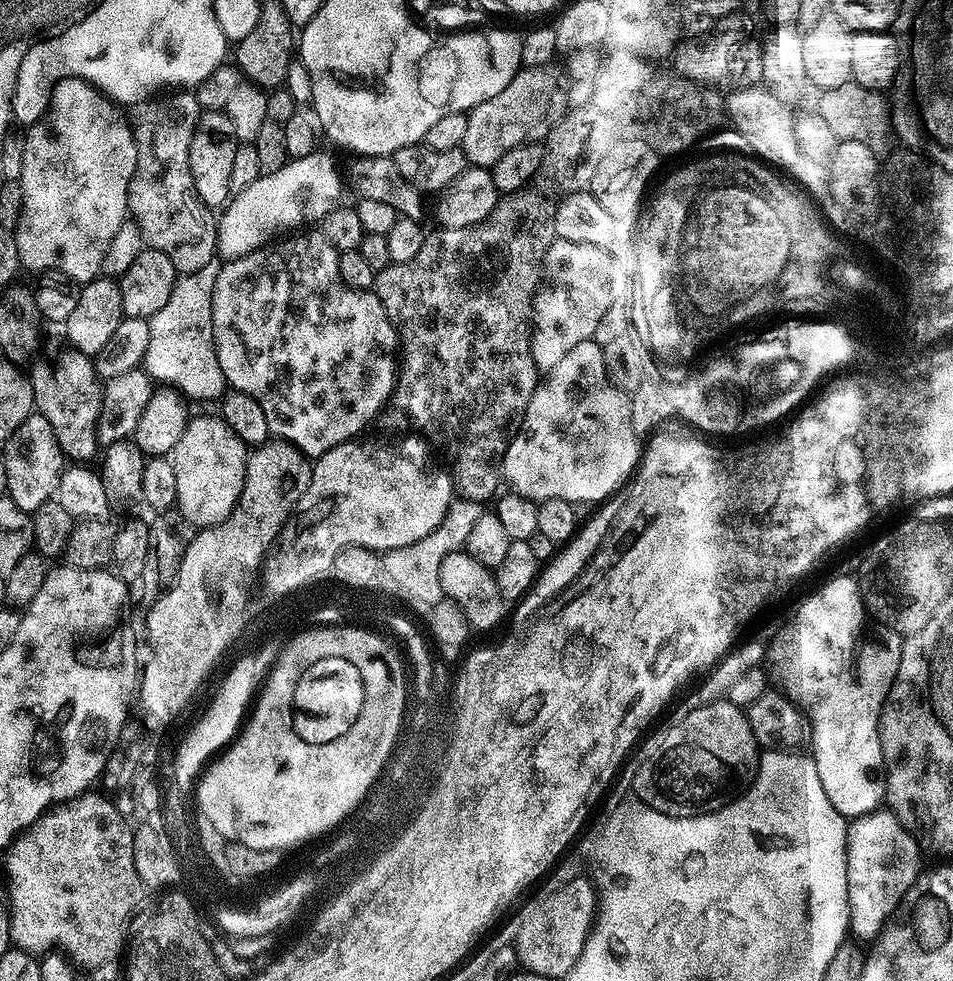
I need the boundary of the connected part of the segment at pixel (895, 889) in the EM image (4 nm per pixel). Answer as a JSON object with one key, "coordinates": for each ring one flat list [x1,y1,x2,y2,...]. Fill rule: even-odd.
{"coordinates":[[890,810,867,812,849,823,846,846,848,927,857,941,875,940,885,924,896,916,896,908,902,902,906,890,914,886,916,877,922,871,920,856,920,845]]}

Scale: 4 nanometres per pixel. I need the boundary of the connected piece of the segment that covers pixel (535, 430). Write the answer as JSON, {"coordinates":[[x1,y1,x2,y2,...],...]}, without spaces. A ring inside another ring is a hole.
{"coordinates":[[589,338,570,346,566,354,560,354,554,358,554,362,547,364,545,368,539,369,533,375,532,384,528,388,526,396,526,414,520,424,520,429,508,444,508,449,504,455,504,467,502,469,503,479,507,487,513,492,522,494,526,498,541,502,546,499,564,499,571,502,588,504,591,500,608,500,628,480,638,468,638,448,636,452,636,442,638,436,632,432,631,428,631,395,627,392,614,390,614,386,606,383,606,378,602,378,602,354,600,353,600,343,594,338]]}

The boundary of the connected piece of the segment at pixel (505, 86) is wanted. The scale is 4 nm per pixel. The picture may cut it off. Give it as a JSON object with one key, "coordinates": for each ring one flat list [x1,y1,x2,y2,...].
{"coordinates":[[555,59,529,64,517,63,513,67,512,73,497,85,495,91,481,95,480,99,475,101,473,108,476,109,470,112,469,125,459,146,463,163,487,166,490,162,494,162,494,158,498,158,504,150,514,146,516,142,539,141,540,136,546,134,546,130,550,130,550,126,554,126,554,120,564,112,569,103,567,87,569,88,569,85,566,83,564,69]]}

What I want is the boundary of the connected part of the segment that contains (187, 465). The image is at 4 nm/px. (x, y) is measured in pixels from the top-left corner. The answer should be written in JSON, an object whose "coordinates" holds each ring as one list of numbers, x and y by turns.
{"coordinates":[[219,415,196,416,189,419,187,426,182,430,182,438,172,448,170,459,174,466,174,478,178,482,176,494,176,508,189,525,197,529,213,528,220,524,234,510,244,485,244,471,248,465,249,449,240,441,238,434,230,430,230,426]]}

